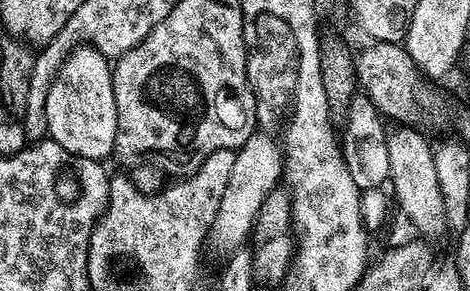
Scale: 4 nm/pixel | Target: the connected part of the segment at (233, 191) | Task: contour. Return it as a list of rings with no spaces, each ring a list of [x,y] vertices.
[[[257,132],[252,134],[250,140],[246,140],[246,144],[242,144],[240,149],[236,151],[234,168],[230,168],[230,180],[226,184],[226,192],[222,192],[222,204],[216,213],[216,224],[214,227],[214,235],[216,234],[217,240],[222,245],[228,246],[227,248],[245,245],[255,225],[257,212],[262,208],[266,196],[272,190],[277,189],[278,183],[281,181],[284,172],[284,152],[281,143],[277,139],[275,142],[268,134],[271,133]]]

